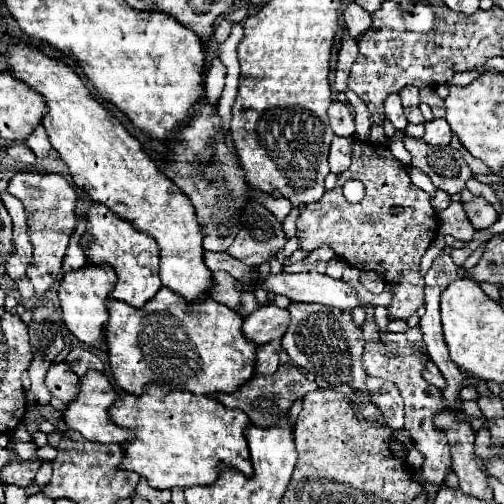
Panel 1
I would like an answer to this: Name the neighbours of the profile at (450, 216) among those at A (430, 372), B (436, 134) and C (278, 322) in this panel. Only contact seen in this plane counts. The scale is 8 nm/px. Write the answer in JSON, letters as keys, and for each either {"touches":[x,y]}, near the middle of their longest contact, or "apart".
{"A":"apart","B":"apart","C":"apart"}

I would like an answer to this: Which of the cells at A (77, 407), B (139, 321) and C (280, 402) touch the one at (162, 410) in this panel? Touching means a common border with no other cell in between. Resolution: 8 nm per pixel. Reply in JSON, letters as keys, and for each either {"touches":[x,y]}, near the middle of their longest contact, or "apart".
{"A":{"touches":[122,425]},"B":{"touches":[170,389]},"C":{"touches":[234,408]}}

